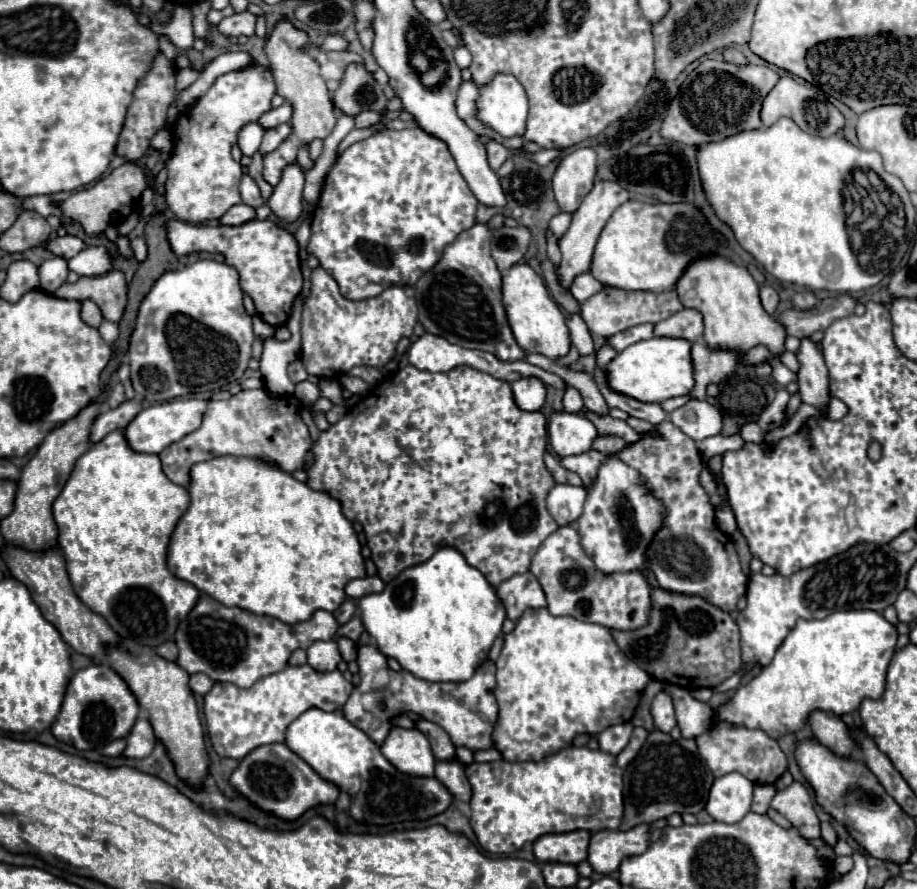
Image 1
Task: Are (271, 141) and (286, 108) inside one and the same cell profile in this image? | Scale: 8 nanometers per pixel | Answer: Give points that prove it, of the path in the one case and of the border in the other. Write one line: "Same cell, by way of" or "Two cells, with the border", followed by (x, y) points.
Two cells, with the border (267, 129), (278, 127), (280, 124), (291, 123)

